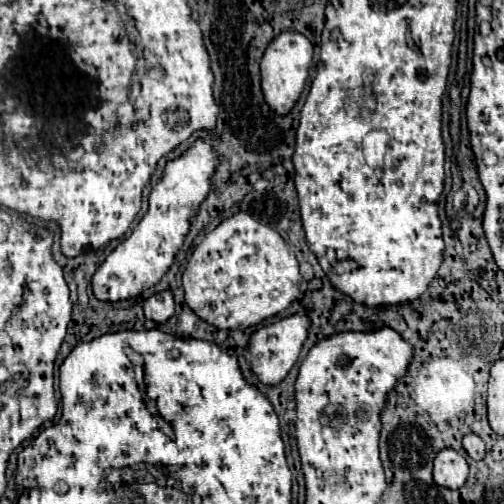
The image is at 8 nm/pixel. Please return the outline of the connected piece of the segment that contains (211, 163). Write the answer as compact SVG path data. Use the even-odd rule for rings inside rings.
M198 139L180 159L174 159L166 165L162 181L150 193L150 207L146 217L138 223L128 239L124 239L98 267L92 277L92 291L96 299L104 301L120 301L138 295L144 289L156 285L162 275L170 269L174 255L178 253L188 229L190 219L194 215L194 207L198 207L206 193L210 191L210 177L218 165L216 155L210 145Z

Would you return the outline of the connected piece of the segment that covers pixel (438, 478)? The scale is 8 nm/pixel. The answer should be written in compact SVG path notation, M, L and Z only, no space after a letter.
M442 449L442 451L438 451L438 455L434 459L432 475L434 475L436 485L448 487L448 489L458 489L464 485L464 481L468 477L468 463L458 451Z

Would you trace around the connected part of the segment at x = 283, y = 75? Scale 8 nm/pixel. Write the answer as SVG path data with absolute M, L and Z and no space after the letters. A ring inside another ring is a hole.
M282 31L276 35L270 45L264 51L264 57L260 61L260 73L262 73L262 91L266 103L280 115L286 115L294 103L298 101L312 63L312 43L296 31Z

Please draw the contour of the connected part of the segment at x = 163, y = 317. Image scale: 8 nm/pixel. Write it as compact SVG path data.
M170 291L154 293L144 301L144 315L154 323L166 323L174 315L174 299Z

